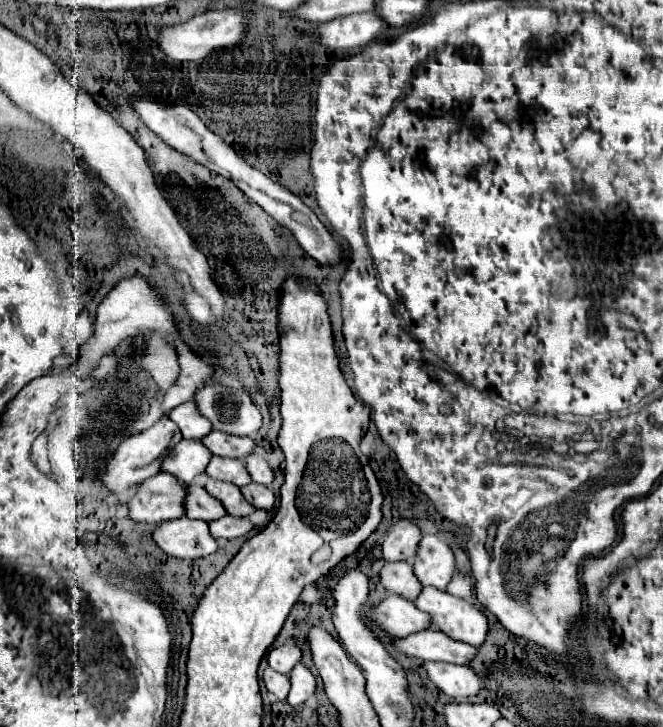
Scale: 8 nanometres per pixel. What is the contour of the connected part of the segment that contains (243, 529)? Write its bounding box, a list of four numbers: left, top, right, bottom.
[208,515,254,539]

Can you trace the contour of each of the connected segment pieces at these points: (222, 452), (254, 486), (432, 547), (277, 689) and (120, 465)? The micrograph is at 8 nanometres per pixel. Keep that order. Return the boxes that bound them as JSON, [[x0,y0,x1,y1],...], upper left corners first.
[[202,431,254,459],[240,483,276,511],[414,535,456,589],[262,667,290,701],[102,417,182,493]]

